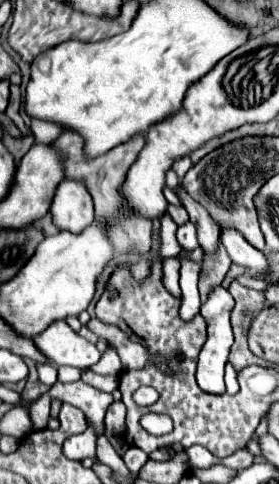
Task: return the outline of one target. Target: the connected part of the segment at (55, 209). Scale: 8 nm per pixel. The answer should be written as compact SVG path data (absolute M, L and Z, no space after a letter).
M63 180L57 186L53 204L51 204L53 224L59 230L81 232L95 220L93 216L93 200L87 188L75 180Z

